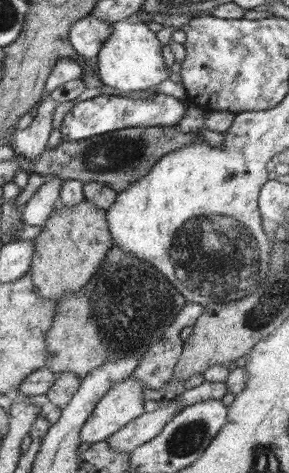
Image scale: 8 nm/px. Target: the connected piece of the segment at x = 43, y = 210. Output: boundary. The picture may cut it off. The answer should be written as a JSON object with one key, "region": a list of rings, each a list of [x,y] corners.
{"region":[[[54,177],[39,186],[22,210],[21,219],[29,226],[41,227],[61,201],[62,178]]]}

